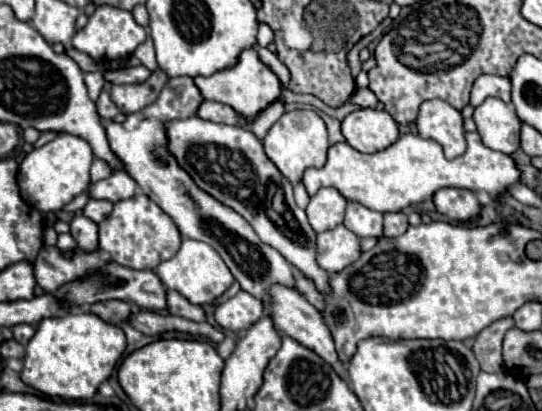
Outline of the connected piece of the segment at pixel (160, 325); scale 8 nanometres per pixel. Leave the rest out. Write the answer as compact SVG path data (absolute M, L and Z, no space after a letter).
M139 311L139 313L131 313L127 323L141 331L143 335L161 335L165 331L181 331L181 333L191 333L191 335L205 335L207 339L211 339L213 343L221 343L223 341L223 333L219 329L215 329L209 323L193 323L187 321L183 317L175 317L175 315L163 315L163 313L153 313L153 311Z

